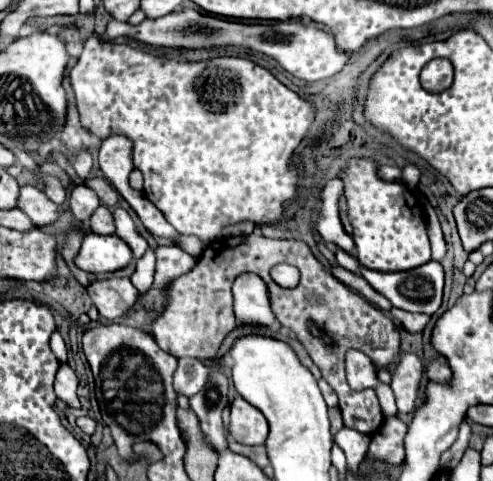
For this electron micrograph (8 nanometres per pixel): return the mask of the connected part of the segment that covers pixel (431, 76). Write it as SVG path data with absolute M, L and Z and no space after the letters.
M432 60L422 68L420 82L428 92L440 92L446 90L452 84L454 78L454 68L448 60Z

